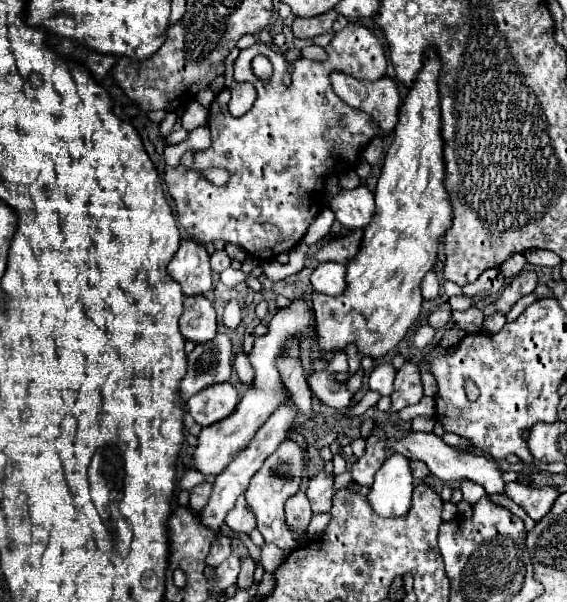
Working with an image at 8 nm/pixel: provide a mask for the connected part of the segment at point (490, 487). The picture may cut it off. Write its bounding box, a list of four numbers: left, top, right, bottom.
[392,427,504,495]

